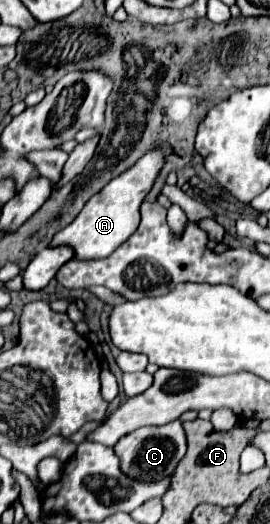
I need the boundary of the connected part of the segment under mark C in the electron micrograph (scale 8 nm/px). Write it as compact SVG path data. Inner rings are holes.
M176 419L160 427L140 427L138 431L124 435L114 445L114 453L120 459L120 469L124 475L134 477L136 481L144 481L144 483L162 481L174 473L176 465L186 455L186 435L184 435L182 423Z

